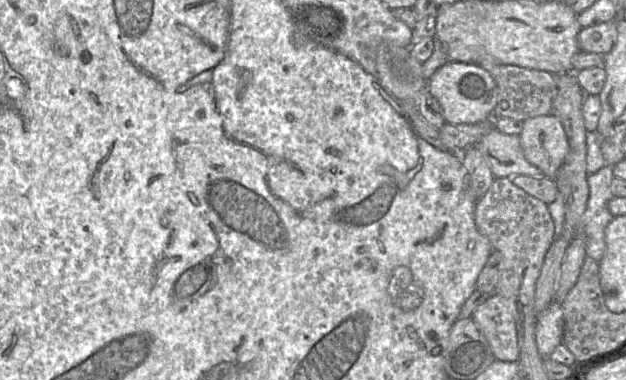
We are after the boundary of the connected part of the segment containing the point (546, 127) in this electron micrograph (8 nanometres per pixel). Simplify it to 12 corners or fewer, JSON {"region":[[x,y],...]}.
{"region":[[561,121],[523,125],[526,160],[554,180],[570,149]]}

